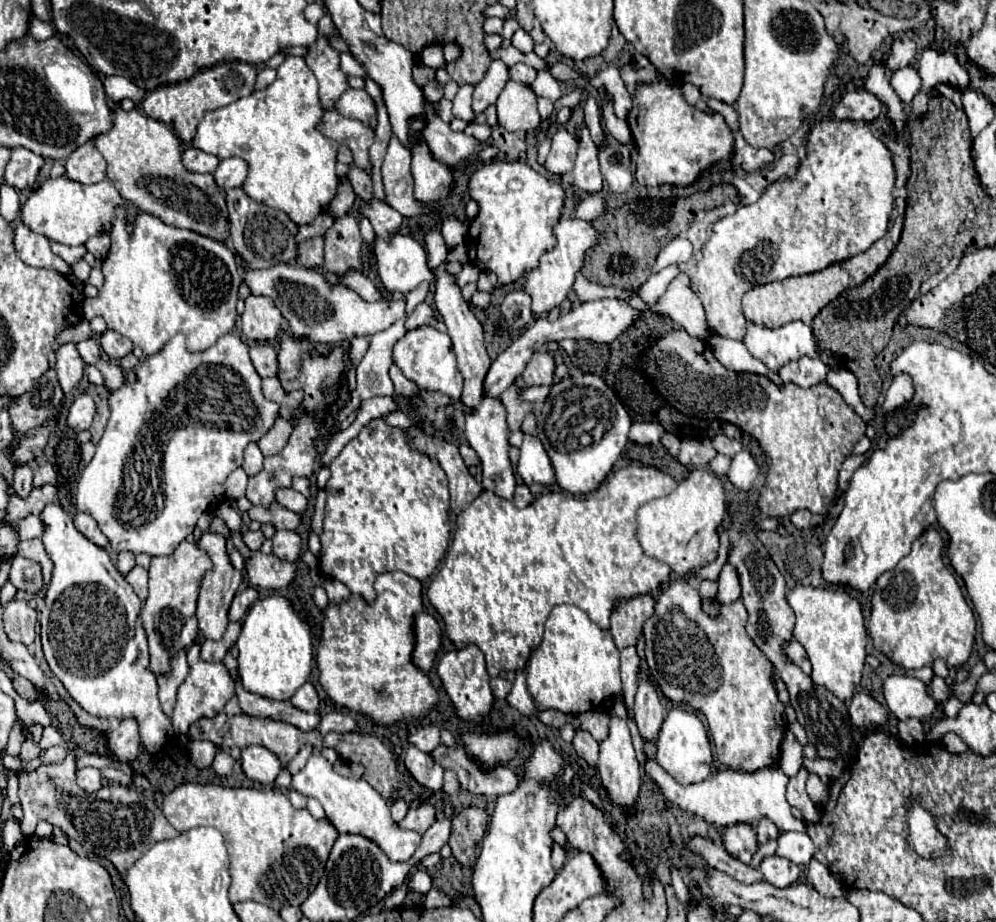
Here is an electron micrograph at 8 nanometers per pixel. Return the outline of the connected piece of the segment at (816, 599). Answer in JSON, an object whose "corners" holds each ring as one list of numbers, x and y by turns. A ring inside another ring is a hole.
{"corners":[[794,587,786,595,788,605,796,613,792,637,802,643,812,663,812,679,816,685,826,687,844,703,852,699,862,681,866,661,866,627,860,603,846,591,834,587]]}

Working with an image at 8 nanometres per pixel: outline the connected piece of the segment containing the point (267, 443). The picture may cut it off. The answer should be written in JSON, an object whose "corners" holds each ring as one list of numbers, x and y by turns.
{"corners":[[280,411,278,419,274,421,274,427,258,441,262,453,264,453,264,455,274,455,274,453,278,453,278,451,286,445,290,431,292,431,292,427,290,427,288,415,284,415,284,413]]}

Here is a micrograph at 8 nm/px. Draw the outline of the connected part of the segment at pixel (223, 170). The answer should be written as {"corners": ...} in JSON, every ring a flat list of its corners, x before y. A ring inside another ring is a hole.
{"corners":[[232,157,232,159,222,159,218,169,214,171,216,175,216,183,222,189,232,189,232,187,240,187,248,175,248,167,244,159]]}

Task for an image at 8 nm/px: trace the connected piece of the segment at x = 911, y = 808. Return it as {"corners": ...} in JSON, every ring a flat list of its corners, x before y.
{"corners":[[914,797,910,799,910,805,908,805,908,827,910,827,908,843,918,855,930,859,930,857,948,853,946,839,936,829,932,815]]}

